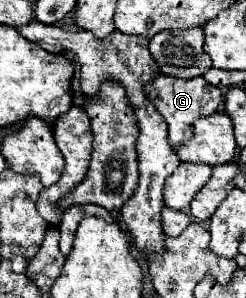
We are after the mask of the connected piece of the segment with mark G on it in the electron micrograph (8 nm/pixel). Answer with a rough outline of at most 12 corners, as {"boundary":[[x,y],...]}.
{"boundary":[[161,74],[145,94],[169,124],[173,148],[197,118],[217,112],[221,90],[205,78]]}

